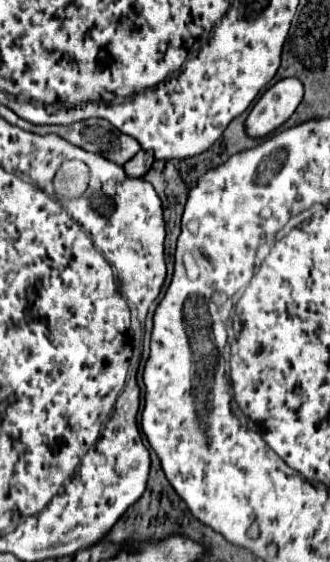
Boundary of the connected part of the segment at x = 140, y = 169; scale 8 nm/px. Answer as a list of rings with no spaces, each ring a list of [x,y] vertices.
[[[139,151],[133,159],[129,159],[125,165],[123,165],[123,169],[125,169],[125,173],[129,173],[129,177],[143,177],[147,171],[149,171],[149,167],[153,165],[153,153],[145,153],[145,151]]]

